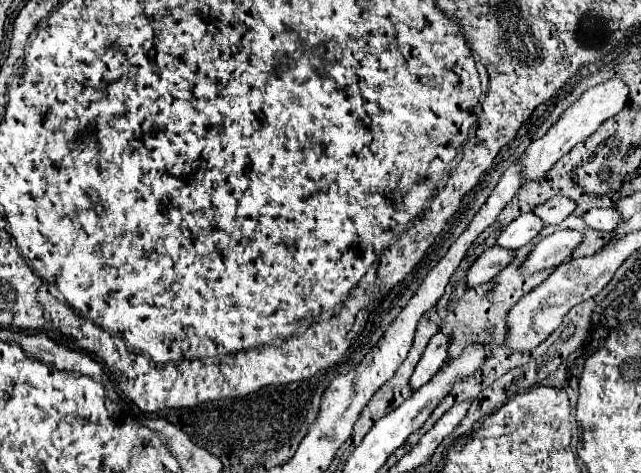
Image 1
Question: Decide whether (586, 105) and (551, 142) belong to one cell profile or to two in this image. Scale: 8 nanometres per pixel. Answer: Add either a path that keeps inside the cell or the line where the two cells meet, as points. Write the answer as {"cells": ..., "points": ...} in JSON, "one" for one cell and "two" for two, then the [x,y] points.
{"cells":"one","points":[[573,128]]}

